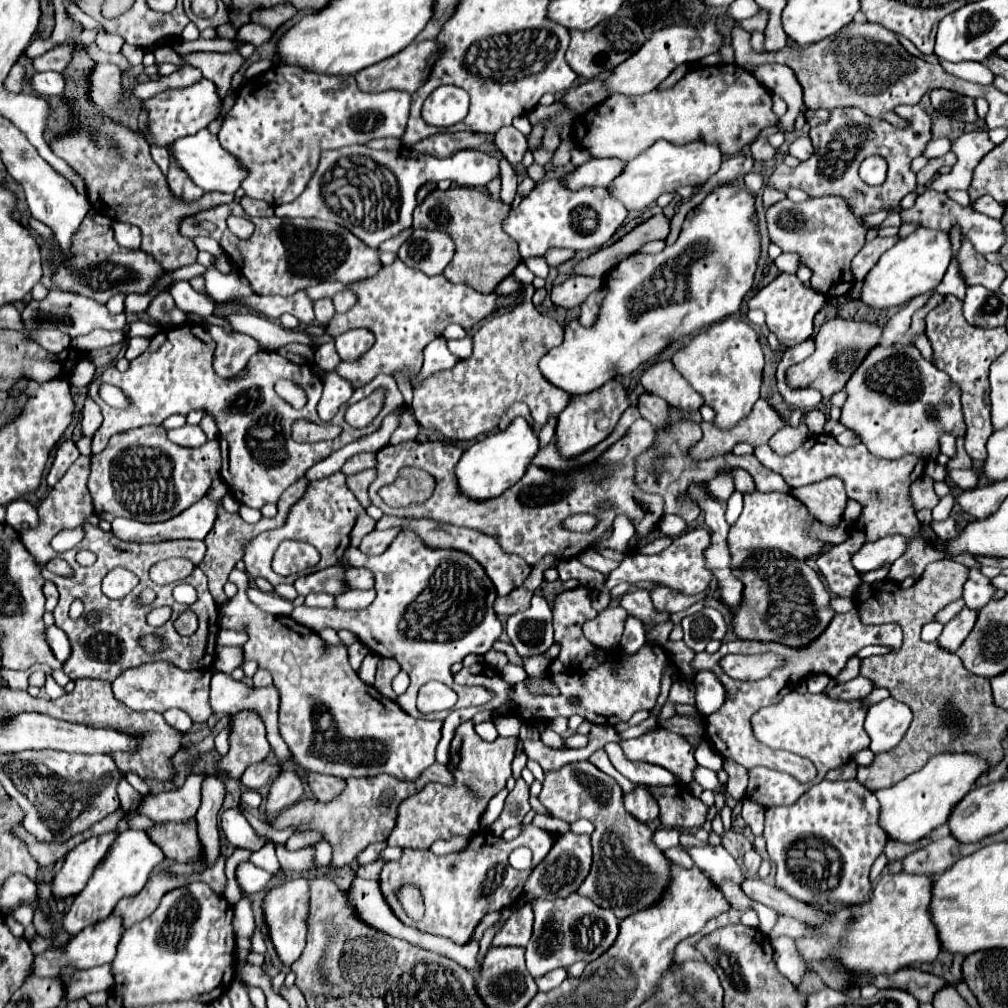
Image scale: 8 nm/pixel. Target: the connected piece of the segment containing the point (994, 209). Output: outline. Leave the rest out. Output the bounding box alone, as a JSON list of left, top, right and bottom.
[973,195,1003,219]

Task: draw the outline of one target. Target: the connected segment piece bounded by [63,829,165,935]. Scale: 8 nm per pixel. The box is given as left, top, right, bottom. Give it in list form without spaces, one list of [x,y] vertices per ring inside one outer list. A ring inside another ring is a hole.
[[[127,829],[127,831],[119,833],[117,839],[113,841],[113,845],[109,847],[105,859],[93,871],[93,875],[87,881],[85,889],[79,895],[75,895],[71,909],[65,913],[63,921],[65,921],[67,933],[69,935],[77,935],[83,927],[99,923],[105,917],[109,917],[119,899],[131,897],[131,895],[141,891],[141,887],[147,883],[151,871],[157,869],[157,865],[163,859],[165,859],[163,851],[159,851],[159,847],[147,837],[145,831]]]

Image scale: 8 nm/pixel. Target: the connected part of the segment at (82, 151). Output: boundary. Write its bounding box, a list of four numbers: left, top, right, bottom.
[51,51,233,271]

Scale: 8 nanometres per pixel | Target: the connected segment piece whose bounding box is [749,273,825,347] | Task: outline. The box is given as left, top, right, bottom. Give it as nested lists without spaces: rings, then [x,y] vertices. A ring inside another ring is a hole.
[[[781,273],[773,283],[763,287],[751,301],[749,309],[761,309],[767,317],[767,327],[773,331],[783,347],[795,347],[803,341],[807,341],[813,333],[813,317],[823,307],[825,295],[819,291],[813,291],[811,287],[805,287],[803,281],[797,275]]]

